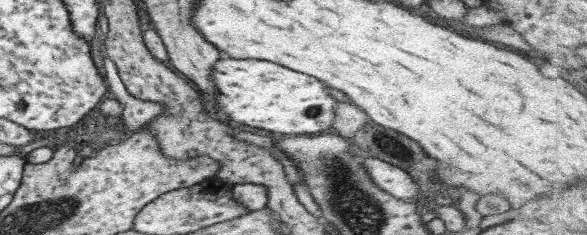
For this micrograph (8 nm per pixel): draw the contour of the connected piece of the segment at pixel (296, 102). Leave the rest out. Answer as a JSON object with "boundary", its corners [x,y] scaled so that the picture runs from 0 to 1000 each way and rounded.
{"boundary":[[[371,255],[359,281],[361,353],[371,387],[371,409],[365,434],[371,468],[387,506],[399,511],[416,536],[457,553],[457,562],[480,574],[535,570],[562,540],[567,515],[567,460],[572,426],[559,400],[555,366],[538,332],[521,315],[513,315],[503,298],[480,289],[463,264],[446,264],[446,255]]]}

